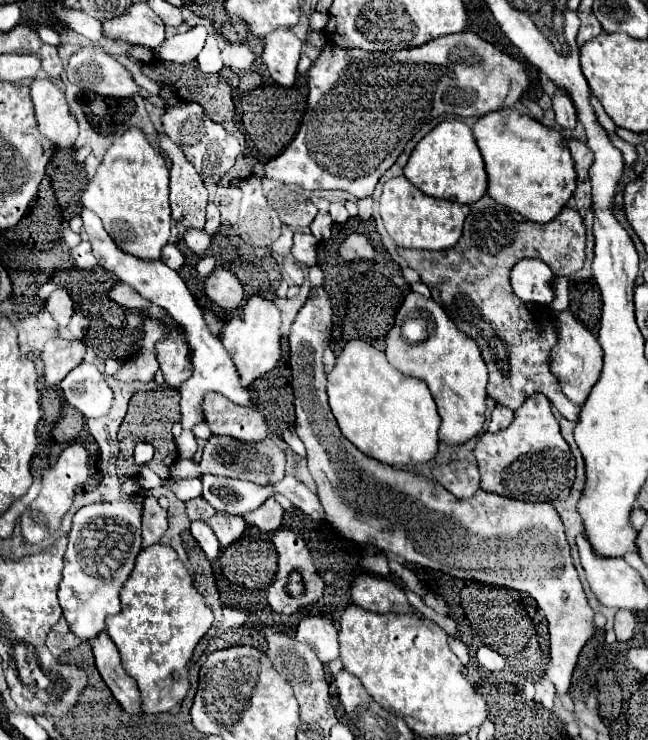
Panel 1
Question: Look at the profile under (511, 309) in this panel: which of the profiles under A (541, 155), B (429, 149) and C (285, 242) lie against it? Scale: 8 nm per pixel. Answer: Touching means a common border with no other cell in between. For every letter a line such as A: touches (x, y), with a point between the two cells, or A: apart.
A: touches (543, 223)
B: touches (477, 200)
C: apart

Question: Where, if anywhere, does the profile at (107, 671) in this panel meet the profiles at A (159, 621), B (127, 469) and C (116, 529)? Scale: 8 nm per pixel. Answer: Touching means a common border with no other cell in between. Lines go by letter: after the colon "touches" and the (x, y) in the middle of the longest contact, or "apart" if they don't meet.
A: touches (125, 669)
B: apart
C: touches (96, 636)

